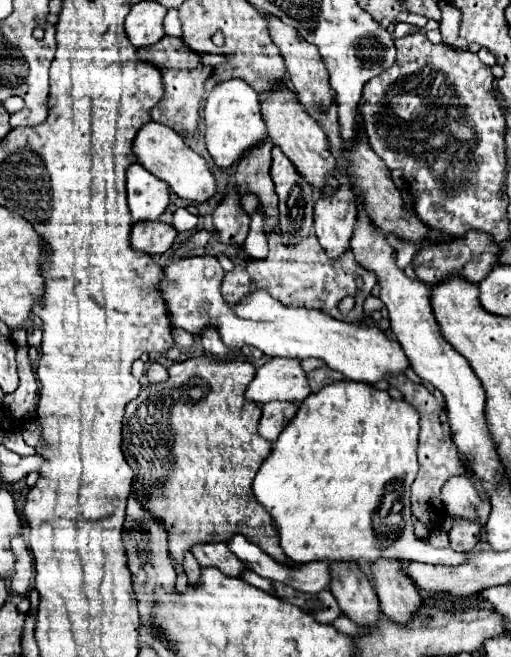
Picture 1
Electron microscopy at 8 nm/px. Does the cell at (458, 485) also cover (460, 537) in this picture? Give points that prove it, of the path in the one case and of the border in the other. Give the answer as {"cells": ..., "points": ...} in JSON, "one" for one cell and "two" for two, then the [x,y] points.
{"cells":"two","points":[[454,519],[460,517],[468,518],[469,520],[480,522],[481,526],[483,527]]}

